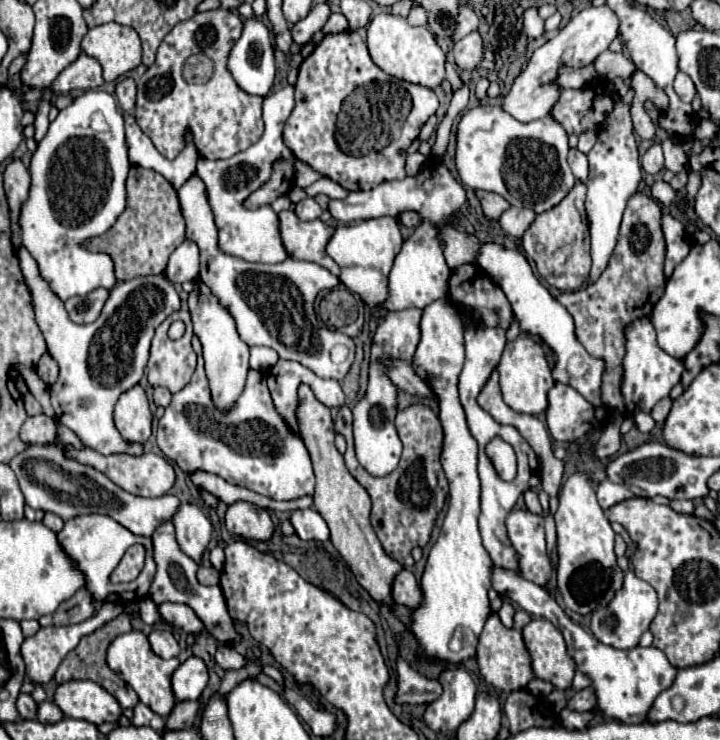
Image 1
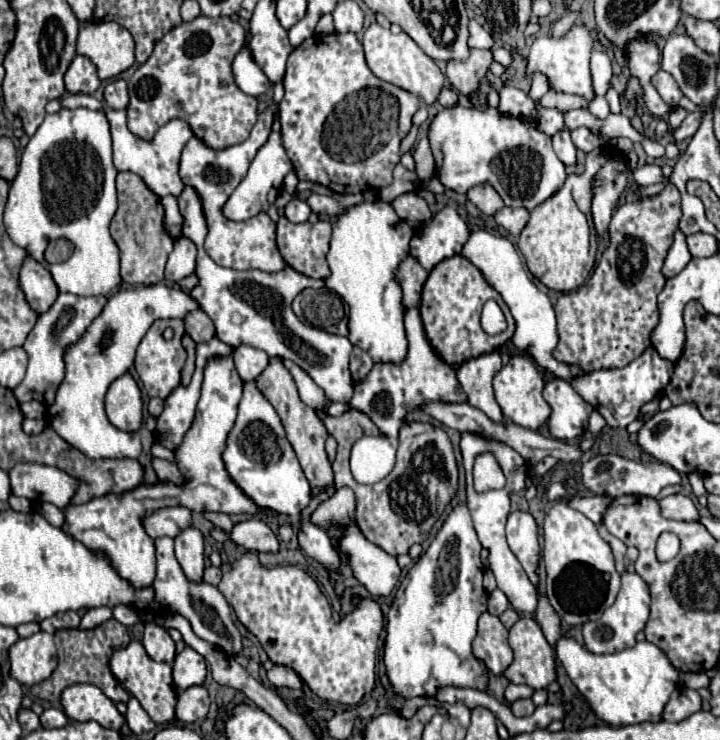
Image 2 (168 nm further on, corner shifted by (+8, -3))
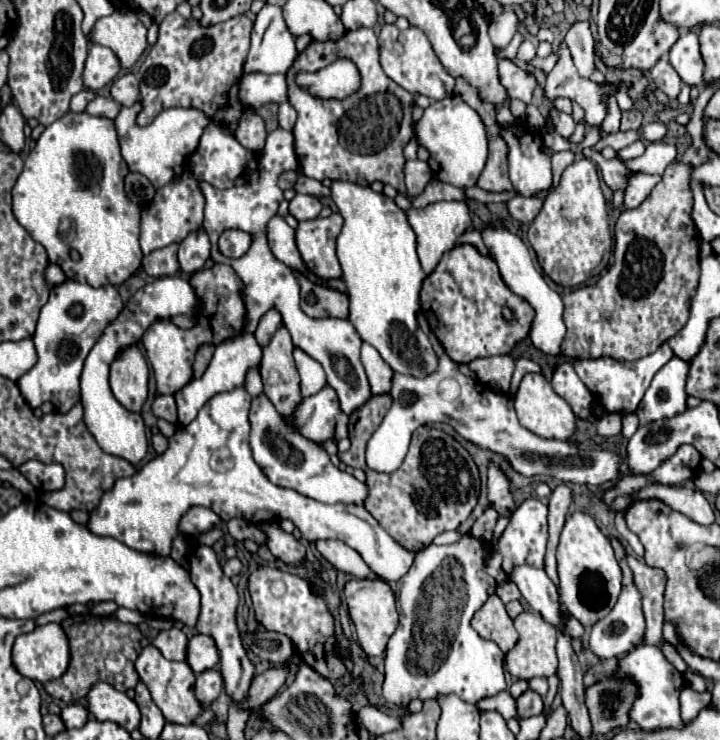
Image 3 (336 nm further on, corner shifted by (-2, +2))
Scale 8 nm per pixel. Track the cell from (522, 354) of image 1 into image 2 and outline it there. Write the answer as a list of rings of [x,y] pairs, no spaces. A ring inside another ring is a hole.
[[[516,354],[510,358],[510,362],[506,366],[502,366],[498,370],[498,374],[494,376],[494,394],[496,394],[496,402],[502,408],[502,414],[514,422],[516,426],[522,428],[532,428],[536,430],[538,426],[542,426],[548,416],[550,416],[550,406],[546,404],[546,400],[542,398],[542,390],[544,390],[544,380],[540,376],[540,372],[536,370],[536,364],[532,362],[530,356],[526,354]]]

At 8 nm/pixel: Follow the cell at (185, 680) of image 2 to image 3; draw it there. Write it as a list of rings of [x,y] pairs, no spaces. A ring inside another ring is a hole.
[[[196,633],[190,641],[188,641],[188,657],[186,657],[188,665],[192,667],[192,671],[198,675],[206,669],[212,669],[218,665],[218,649],[216,643],[210,635],[202,635]]]

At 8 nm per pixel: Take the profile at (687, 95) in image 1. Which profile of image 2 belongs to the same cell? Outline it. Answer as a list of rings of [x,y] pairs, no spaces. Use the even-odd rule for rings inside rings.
[[[660,70],[660,72],[654,76],[654,86],[656,86],[656,90],[660,92],[662,100],[664,100],[666,104],[670,104],[670,106],[678,106],[680,98],[684,96],[684,94],[680,92],[678,82],[676,82],[668,72],[664,72],[664,70]]]

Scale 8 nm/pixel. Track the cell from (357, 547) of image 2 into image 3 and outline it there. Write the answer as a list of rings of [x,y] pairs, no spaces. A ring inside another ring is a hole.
[[[244,389],[214,395],[190,425],[176,429],[162,455],[156,455],[132,477],[118,479],[112,491],[104,493],[100,507],[90,513],[88,529],[96,535],[114,537],[136,551],[164,557],[170,555],[172,541],[180,535],[178,521],[194,505],[214,509],[222,521],[238,517],[254,525],[266,523],[270,513],[274,519],[290,519],[300,529],[302,539],[310,543],[320,539],[344,541],[362,555],[380,579],[398,581],[410,569],[414,555],[400,547],[362,505],[326,505],[270,483],[248,445],[250,403],[252,397]]]

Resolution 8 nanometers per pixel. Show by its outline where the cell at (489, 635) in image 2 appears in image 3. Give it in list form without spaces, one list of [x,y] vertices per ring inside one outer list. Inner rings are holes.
[[[490,595],[488,601],[474,613],[470,623],[480,633],[480,637],[498,643],[504,653],[508,653],[518,641],[518,633],[512,625],[512,619],[508,617],[504,603],[498,595]]]

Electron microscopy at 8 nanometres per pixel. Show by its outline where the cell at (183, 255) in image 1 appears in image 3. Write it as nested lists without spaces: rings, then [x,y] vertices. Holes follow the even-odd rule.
[[[204,229],[192,231],[180,245],[178,245],[178,261],[184,273],[196,273],[204,267],[206,259],[210,257],[210,239]]]

